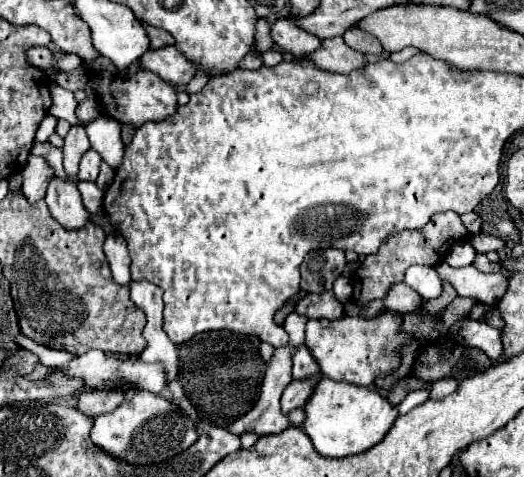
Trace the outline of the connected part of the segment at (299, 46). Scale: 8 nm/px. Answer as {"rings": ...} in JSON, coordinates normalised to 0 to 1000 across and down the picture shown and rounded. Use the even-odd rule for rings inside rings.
{"rings":[[[532,36],[532,40],[521,48],[517,73],[521,73],[521,86],[525,86],[540,107],[548,107],[548,111],[555,111],[555,115],[563,115],[563,119],[590,115],[590,111],[597,111],[597,107],[613,94],[613,86],[609,86],[601,73],[594,73],[594,69],[571,61],[559,44],[552,44],[552,40],[544,40],[544,36]]]}

